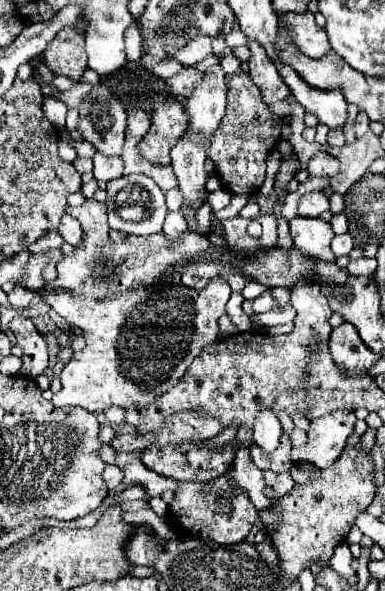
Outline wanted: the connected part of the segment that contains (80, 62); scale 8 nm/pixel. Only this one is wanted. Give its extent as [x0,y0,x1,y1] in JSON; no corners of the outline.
[42,22,87,82]

